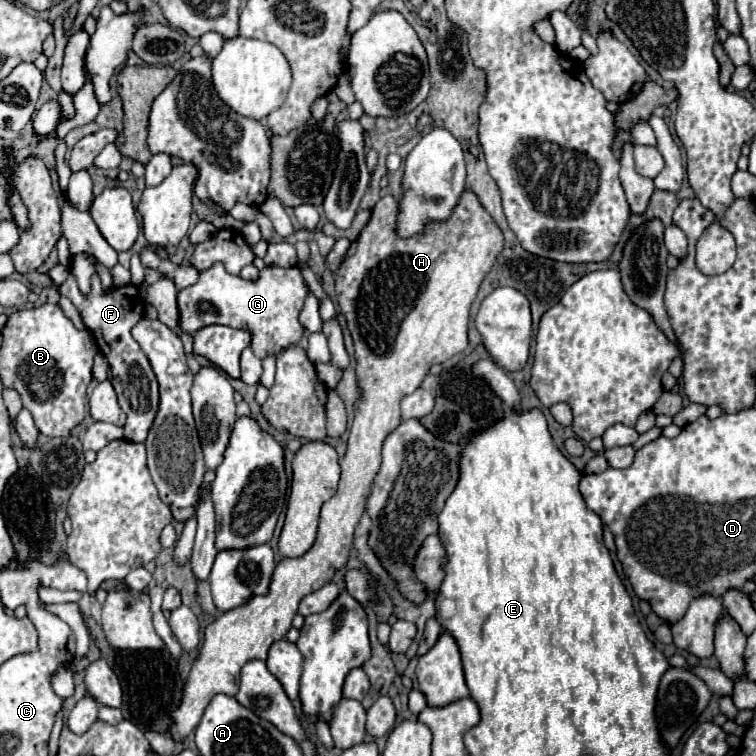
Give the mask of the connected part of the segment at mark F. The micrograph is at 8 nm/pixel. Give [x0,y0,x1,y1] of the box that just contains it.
[58,275,160,443]

